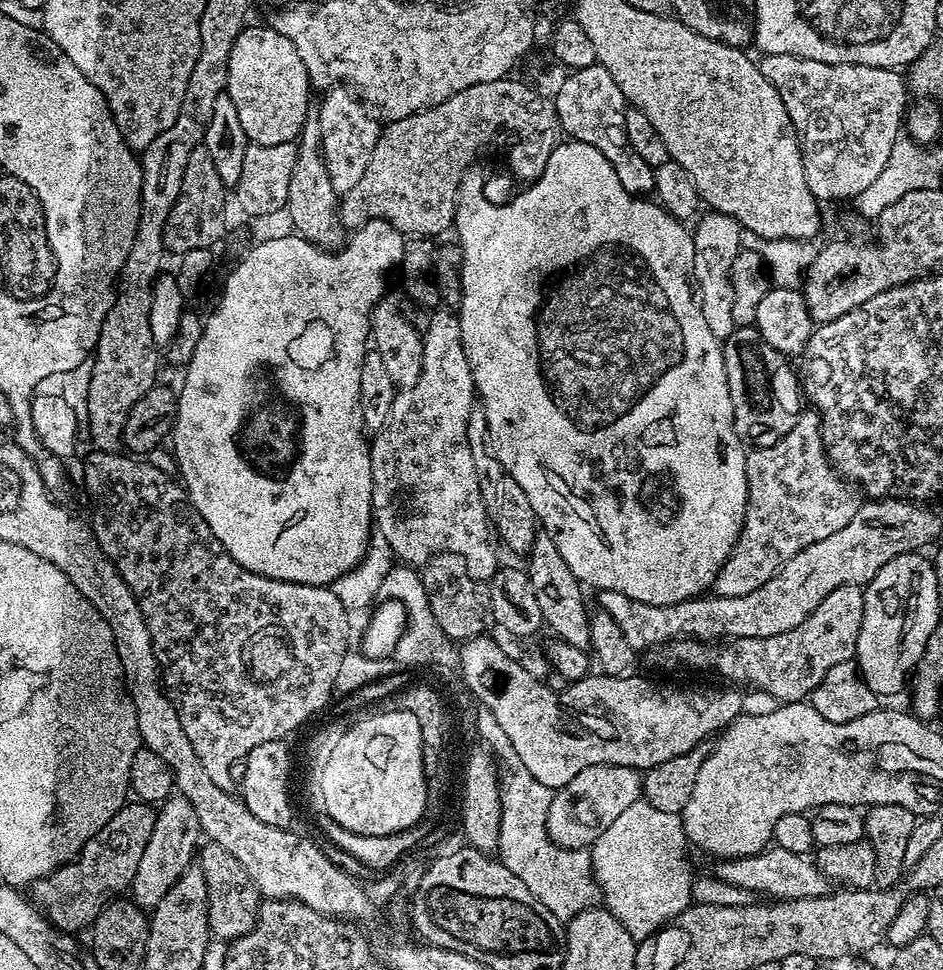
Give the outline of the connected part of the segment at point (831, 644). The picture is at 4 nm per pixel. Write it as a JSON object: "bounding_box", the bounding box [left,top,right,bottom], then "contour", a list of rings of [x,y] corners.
{"bounding_box":[716,584,864,702],"contour":[[[847,584],[846,586],[838,586],[838,590],[830,590],[830,594],[826,594],[826,598],[822,598],[822,602],[818,602],[818,606],[811,612],[802,622],[798,622],[798,626],[794,630],[786,630],[786,634],[774,634],[770,638],[738,638],[737,640],[728,640],[725,648],[716,656],[716,668],[725,676],[725,681],[731,682],[733,685],[749,684],[752,688],[757,688],[760,692],[765,692],[768,696],[773,696],[776,702],[804,702],[812,695],[812,691],[818,686],[818,682],[822,682],[822,678],[826,678],[826,674],[833,668],[838,666],[838,662],[846,662],[852,660],[856,654],[858,646],[858,630],[862,630],[862,614],[864,613],[864,588],[858,584]]]}

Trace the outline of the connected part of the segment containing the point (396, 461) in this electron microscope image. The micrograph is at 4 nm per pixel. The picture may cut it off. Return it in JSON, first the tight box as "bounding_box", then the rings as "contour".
{"bounding_box":[370,306,498,582],"contour":[[[441,306],[430,315],[430,326],[422,334],[422,374],[418,374],[418,382],[409,388],[401,388],[394,398],[394,406],[390,406],[390,418],[386,426],[382,426],[380,432],[371,437],[370,466],[372,467],[372,519],[375,531],[380,532],[392,547],[393,554],[397,561],[408,566],[423,566],[429,560],[433,560],[439,552],[449,552],[460,556],[466,562],[466,570],[474,578],[488,582],[496,575],[498,563],[496,564],[496,548],[494,543],[494,524],[490,519],[490,510],[484,505],[482,490],[478,490],[478,474],[474,474],[474,462],[470,459],[470,446],[466,442],[466,422],[470,418],[470,410],[474,407],[477,399],[476,387],[470,374],[470,362],[466,362],[466,350],[462,346],[462,326],[460,317],[455,311]]]}

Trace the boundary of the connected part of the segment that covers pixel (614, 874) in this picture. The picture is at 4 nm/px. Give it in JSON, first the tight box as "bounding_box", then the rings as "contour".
{"bounding_box":[591,802,694,942],"contour":[[[647,802],[631,804],[591,845],[593,874],[600,887],[603,907],[626,926],[626,930],[637,942],[655,937],[666,924],[672,923],[682,910],[693,903],[692,888],[694,874],[688,865],[690,841],[684,832],[684,821],[677,813],[654,810]]]}

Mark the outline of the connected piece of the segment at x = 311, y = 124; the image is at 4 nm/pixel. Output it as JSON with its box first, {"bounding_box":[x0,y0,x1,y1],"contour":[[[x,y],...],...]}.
{"bounding_box":[286,102,348,252],"contour":[[[312,102],[308,105],[306,122],[296,140],[296,156],[293,176],[290,177],[286,213],[288,212],[294,226],[293,231],[297,235],[317,248],[335,252],[342,249],[348,234],[340,220],[339,193],[331,185],[324,156],[321,154],[321,140],[320,107]]]}

